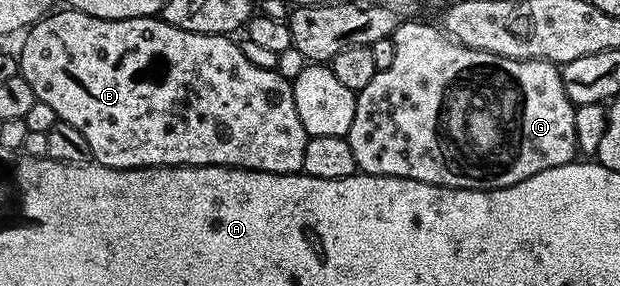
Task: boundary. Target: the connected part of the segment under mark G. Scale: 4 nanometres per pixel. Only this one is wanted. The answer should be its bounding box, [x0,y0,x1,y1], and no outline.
[347,21,576,190]

